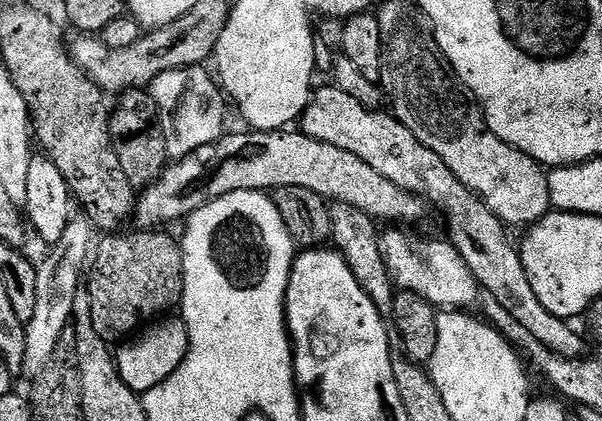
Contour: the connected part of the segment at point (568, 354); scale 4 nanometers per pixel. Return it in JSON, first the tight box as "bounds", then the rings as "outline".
{"bounds":[302,85,585,359],"outline":[[[329,85],[329,87],[322,88],[321,91],[319,88],[308,100],[302,116],[302,130],[312,139],[330,145],[338,145],[338,149],[346,149],[346,153],[354,153],[358,157],[362,157],[362,161],[366,161],[366,165],[370,165],[370,169],[374,169],[374,173],[382,173],[382,177],[394,181],[394,185],[398,185],[398,189],[406,189],[406,193],[414,193],[419,199],[424,200],[425,204],[432,206],[433,203],[440,210],[441,217],[448,222],[447,242],[452,243],[454,249],[458,249],[462,261],[466,261],[466,265],[470,265],[470,273],[474,273],[474,277],[480,282],[480,290],[492,295],[494,301],[498,301],[498,305],[502,305],[502,309],[506,309],[506,313],[510,313],[510,317],[514,317],[514,321],[518,321],[518,325],[522,325],[522,329],[526,329],[526,333],[530,333],[542,345],[546,345],[546,349],[567,359],[581,358],[585,354],[585,336],[583,334],[580,336],[572,328],[571,322],[559,319],[546,309],[546,305],[542,305],[542,301],[538,301],[534,289],[530,289],[530,277],[526,277],[526,269],[522,265],[522,257],[517,244],[515,242],[512,244],[508,240],[509,228],[505,223],[474,192],[466,189],[466,185],[462,185],[462,181],[458,181],[458,177],[454,177],[454,173],[450,173],[446,161],[442,161],[442,157],[438,157],[438,153],[434,153],[434,149],[426,149],[426,145],[422,145],[422,141],[418,141],[418,137],[414,137],[414,133],[410,133],[410,129],[406,129],[406,125],[397,121],[395,115],[391,113],[383,115],[382,112],[383,110],[380,109],[369,109],[358,105],[358,101],[354,101],[354,97],[342,93],[340,87]]]}

